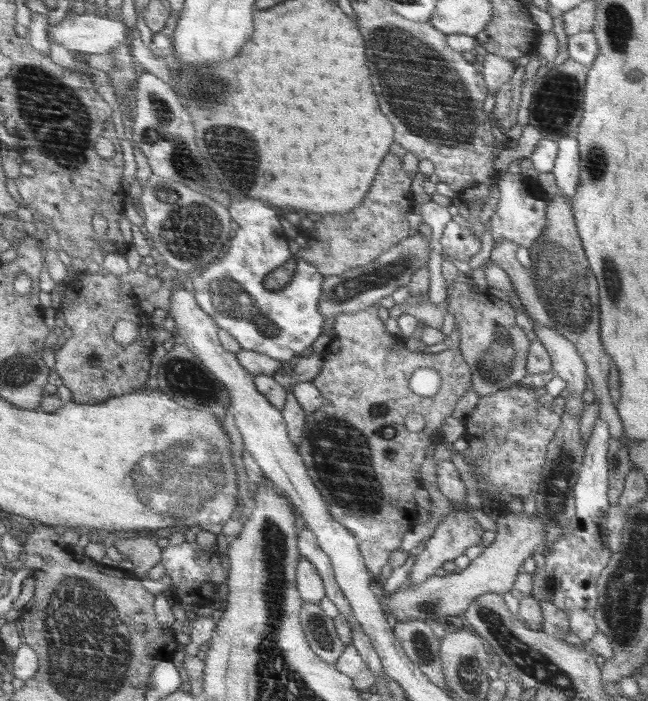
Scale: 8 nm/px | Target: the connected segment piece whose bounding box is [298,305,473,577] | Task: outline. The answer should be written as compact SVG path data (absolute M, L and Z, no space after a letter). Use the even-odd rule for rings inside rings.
M377 306L354 314L343 312L336 317L333 328L336 337L323 353L324 368L312 381L326 402L305 419L298 452L331 517L353 532L366 568L378 577L394 550L401 545L406 532L419 523L418 510L422 510L422 507L418 506L418 492L424 488L422 468L426 468L426 460L430 460L430 448L443 441L439 429L444 420L452 416L458 400L473 388L473 382L469 366L457 348L452 345L437 354L410 352L410 348L406 348L406 339L390 336L384 330L384 323L378 318ZM419 367L435 368L441 374L441 385L434 396L420 396L412 392L410 378ZM410 414L424 416L424 430L416 432L407 428L405 419Z

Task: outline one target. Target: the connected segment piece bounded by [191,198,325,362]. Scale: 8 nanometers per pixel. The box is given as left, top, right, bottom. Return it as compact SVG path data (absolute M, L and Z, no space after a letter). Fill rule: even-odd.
M246 198L246 200L240 200L240 202L234 202L232 206L230 206L230 212L232 212L232 216L234 218L234 222L238 222L238 232L234 234L234 239L230 242L230 249L227 250L226 254L223 254L221 261L218 263L210 263L204 268L204 272L197 272L194 274L194 278L191 280L191 291L195 292L195 299L197 303L203 307L203 309L214 319L217 323L220 324L223 328L226 328L226 332L230 332L231 335L237 340L238 345L243 350L255 351L258 353L266 354L271 358L276 360L282 360L284 362L288 362L290 358L296 357L296 354L300 354L300 352L304 352L320 336L322 333L322 326L324 326L324 317L320 311L320 302L319 298L322 294L321 288L322 284L324 284L325 277L318 272L318 270L311 264L308 264L306 261L302 260L302 258L294 258L294 260L290 260L290 250L288 250L288 242L286 242L286 236L284 236L284 230L282 230L282 226L280 226L280 222L278 222L278 218L276 218L276 212L270 208L270 206L266 206L264 202L260 202L260 200L252 200L252 198ZM290 260L290 264L286 264L286 268L278 268L278 266L282 266L284 262L288 262ZM278 268L278 272L274 273L274 276L270 276L270 280L266 280L266 284L270 287L270 292L266 292L264 288L262 288L262 280L264 280L264 274L268 274L268 272L272 272L272 270L276 270Z

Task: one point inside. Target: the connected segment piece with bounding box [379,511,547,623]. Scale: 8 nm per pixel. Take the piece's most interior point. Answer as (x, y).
(444, 598)

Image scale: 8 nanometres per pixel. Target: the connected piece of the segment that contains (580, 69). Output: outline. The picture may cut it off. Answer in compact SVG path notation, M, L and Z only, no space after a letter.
M569 58L560 65L551 65L547 75L535 82L529 106L529 124L537 128L542 137L556 143L569 134L577 134L583 117L583 98L588 71L587 66Z

